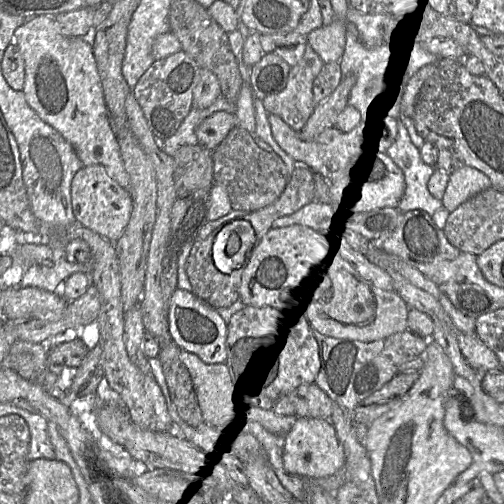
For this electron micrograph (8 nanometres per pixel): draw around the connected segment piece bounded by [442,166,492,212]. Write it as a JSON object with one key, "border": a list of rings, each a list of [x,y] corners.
{"border":[[[470,166],[462,167],[450,174],[442,198],[443,206],[453,212],[468,199],[491,187],[491,181],[484,173]]]}

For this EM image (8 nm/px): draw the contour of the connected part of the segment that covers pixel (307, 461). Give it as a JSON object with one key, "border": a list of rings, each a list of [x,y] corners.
{"border":[[[299,418],[285,437],[283,464],[289,474],[321,479],[342,470],[344,462],[344,451],[330,420]]]}

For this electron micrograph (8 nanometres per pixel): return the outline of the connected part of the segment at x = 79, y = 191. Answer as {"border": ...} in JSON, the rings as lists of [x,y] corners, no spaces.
{"border":[[[101,165],[83,166],[74,175],[71,182],[71,203],[79,224],[112,242],[123,234],[133,210],[130,191],[112,179]]]}

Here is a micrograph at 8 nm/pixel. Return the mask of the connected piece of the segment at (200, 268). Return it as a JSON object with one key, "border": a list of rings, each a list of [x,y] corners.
{"border":[[[219,228],[214,229],[204,240],[198,240],[198,235],[196,236],[196,241],[192,246],[185,264],[186,273],[192,286],[192,292],[215,309],[229,307],[236,301],[241,300],[239,288],[243,271],[247,265],[244,263],[230,273],[224,273],[217,269],[213,261],[212,245]]]}

